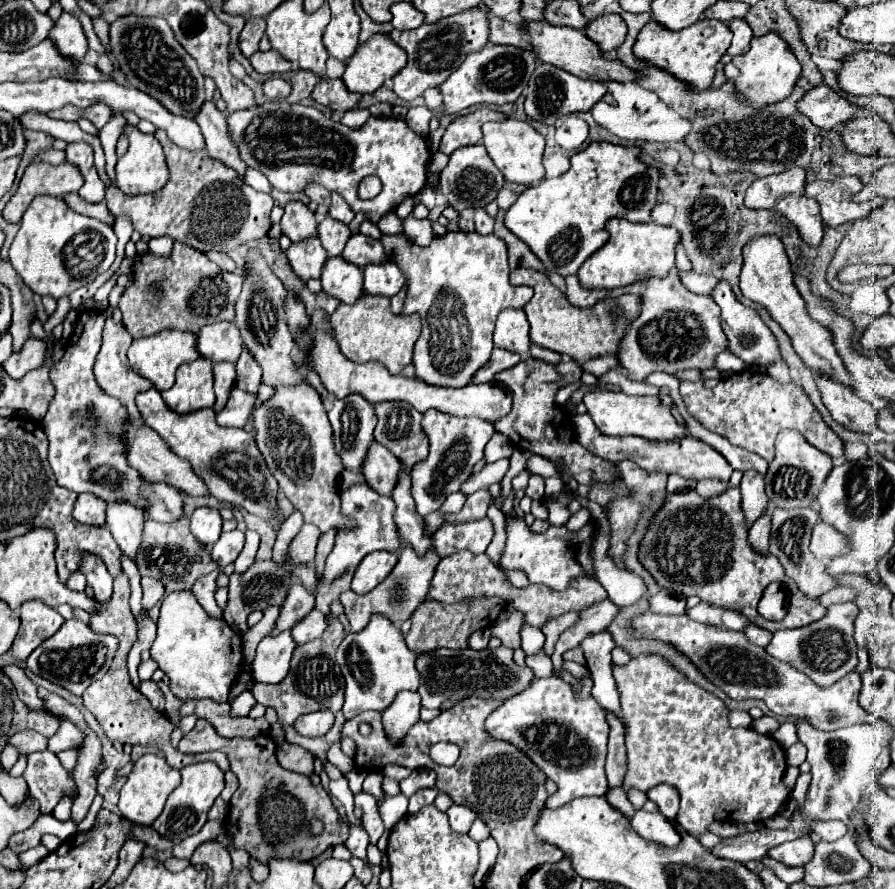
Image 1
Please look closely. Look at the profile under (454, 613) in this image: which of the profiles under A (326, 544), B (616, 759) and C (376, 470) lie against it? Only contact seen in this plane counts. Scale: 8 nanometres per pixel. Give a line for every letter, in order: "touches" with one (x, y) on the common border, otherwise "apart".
A: apart
B: apart
C: apart

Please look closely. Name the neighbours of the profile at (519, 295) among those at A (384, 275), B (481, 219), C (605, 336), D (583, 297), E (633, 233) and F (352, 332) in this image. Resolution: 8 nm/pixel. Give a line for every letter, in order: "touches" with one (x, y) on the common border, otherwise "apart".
A: touches (400, 270)
B: touches (482, 233)
C: touches (521, 284)
D: apart
E: apart
F: touches (420, 330)

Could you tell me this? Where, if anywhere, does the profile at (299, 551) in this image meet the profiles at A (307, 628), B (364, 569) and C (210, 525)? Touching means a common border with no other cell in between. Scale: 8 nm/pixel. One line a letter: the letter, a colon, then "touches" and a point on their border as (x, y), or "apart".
A: apart
B: apart
C: apart

